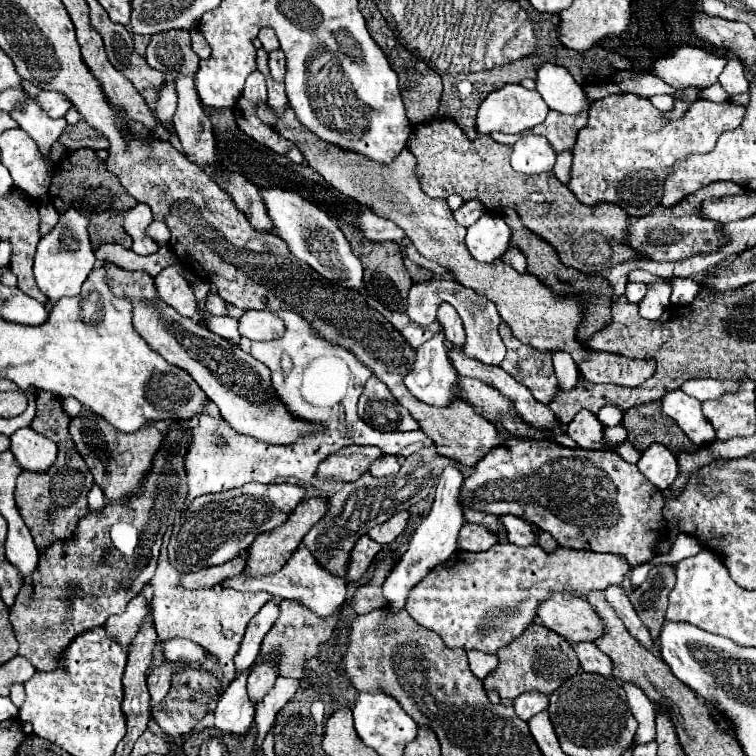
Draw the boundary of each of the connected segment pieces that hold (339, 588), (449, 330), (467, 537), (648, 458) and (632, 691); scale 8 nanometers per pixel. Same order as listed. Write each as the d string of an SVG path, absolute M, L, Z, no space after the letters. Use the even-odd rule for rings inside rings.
M301 544L291 558L285 562L285 566L281 568L281 572L271 574L271 576L261 576L261 578L247 578L245 574L233 576L229 580L223 582L225 586L231 586L235 590L249 590L249 592L259 592L265 590L273 596L281 596L281 598L289 598L289 600L299 600L301 604L313 608L313 612L317 612L319 616L329 616L337 610L337 606L341 606L347 598L347 582L341 576L331 574L329 570L321 568L321 564L315 560L315 556L311 554L311 550Z
M441 304L437 308L437 320L443 326L443 334L449 342L453 342L455 346L463 346L465 344L465 330L463 330L463 322L459 318L459 314L455 312L453 306L449 304Z
M463 524L459 532L457 548L467 552L481 552L481 550L489 550L495 542L497 542L497 536L491 530L485 530L483 526L477 526L477 524Z
M651 444L645 452L641 452L637 468L659 490L669 488L671 482L679 474L675 456L665 446L661 446L661 444Z
M625 682L625 694L629 708L633 716L639 720L639 728L635 734L635 744L645 744L655 740L655 718L657 718L657 708L655 704L647 698L647 694L633 682Z

